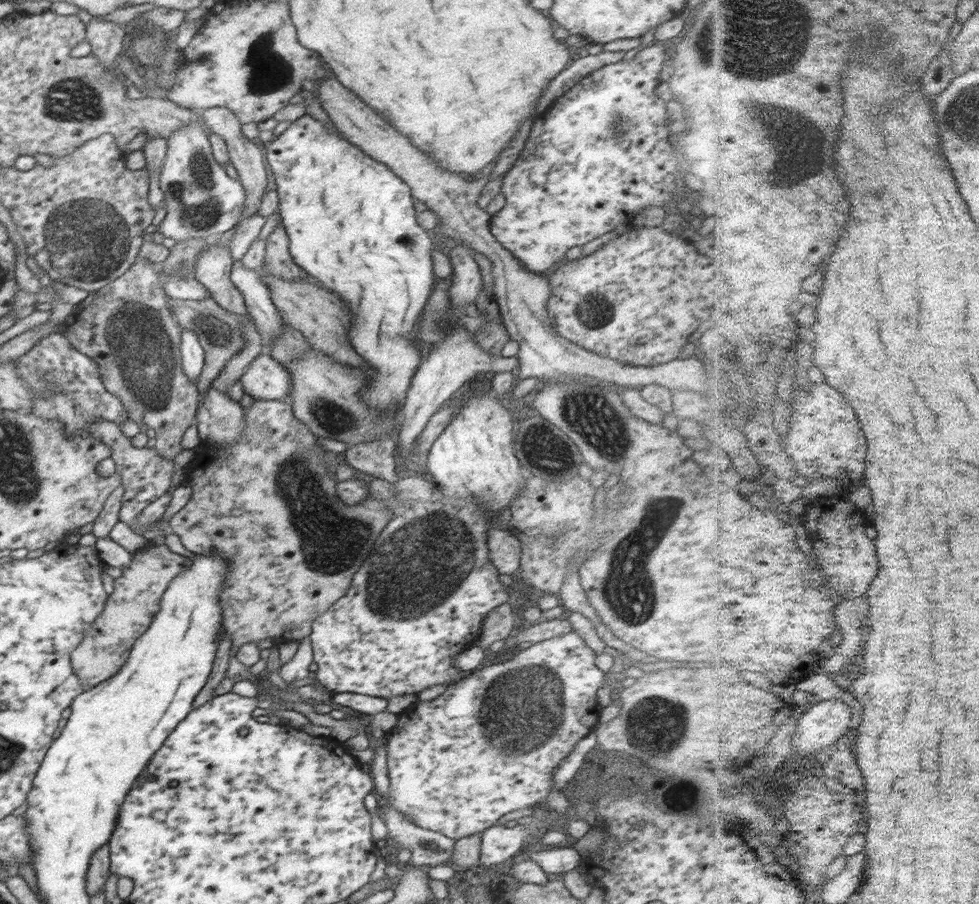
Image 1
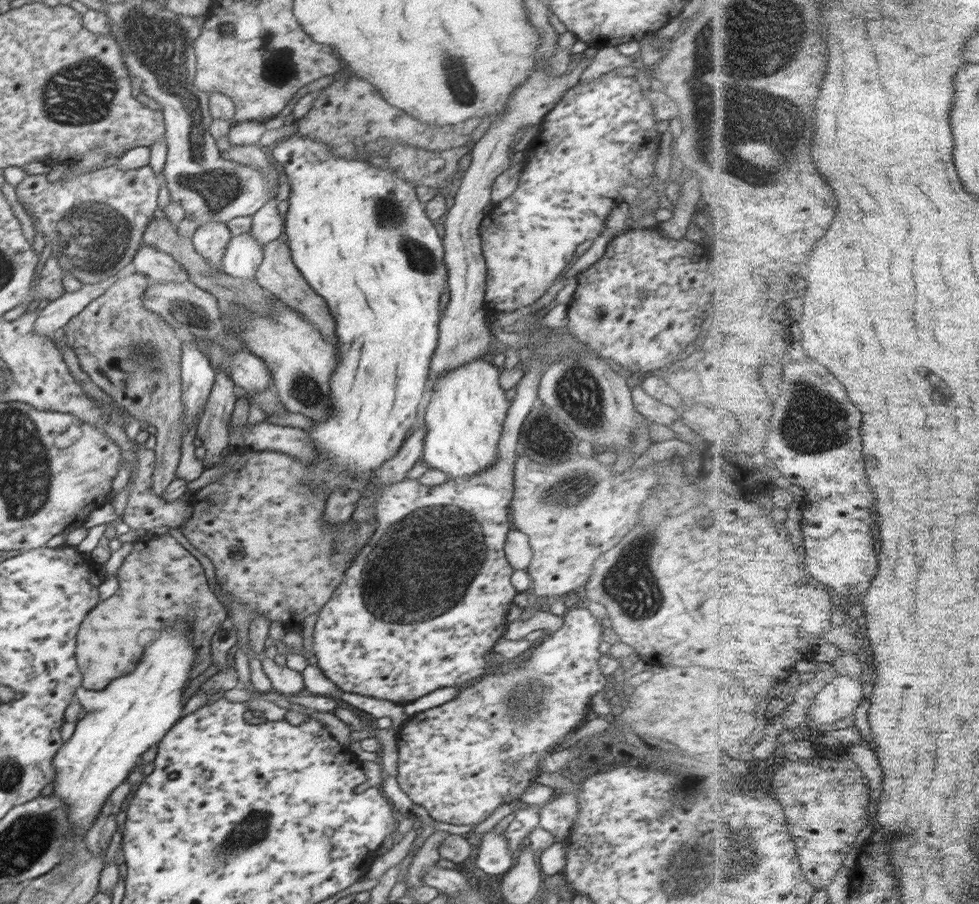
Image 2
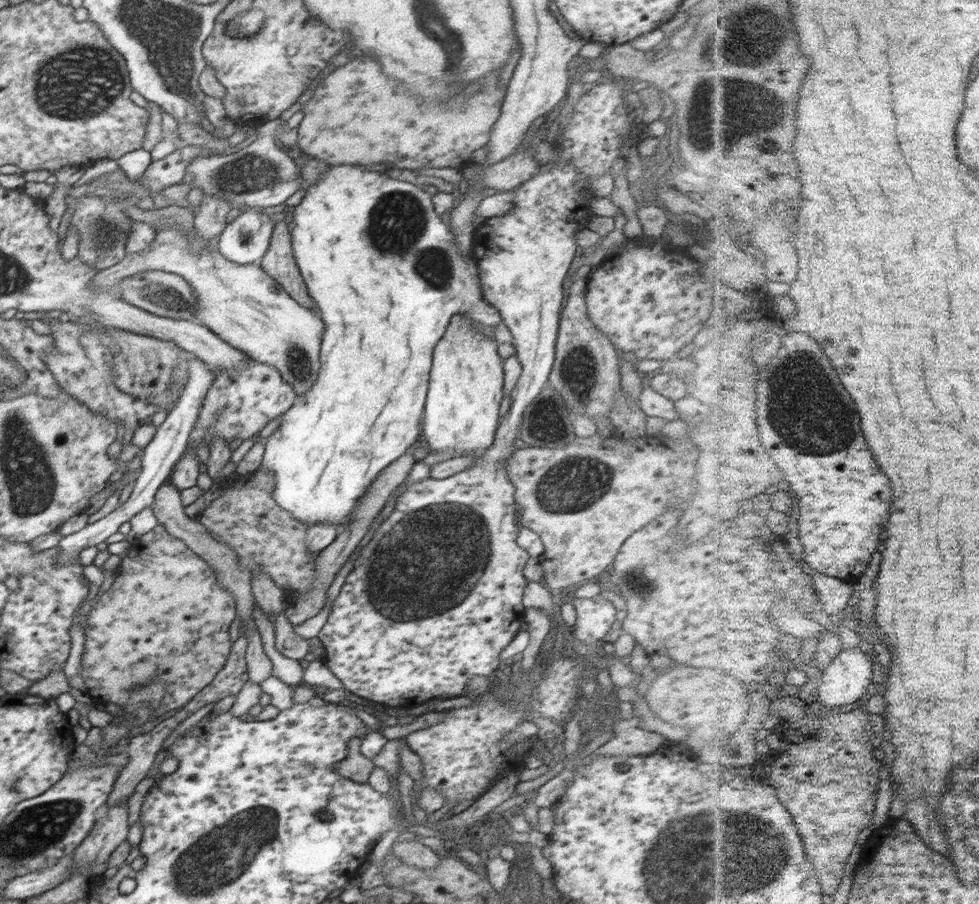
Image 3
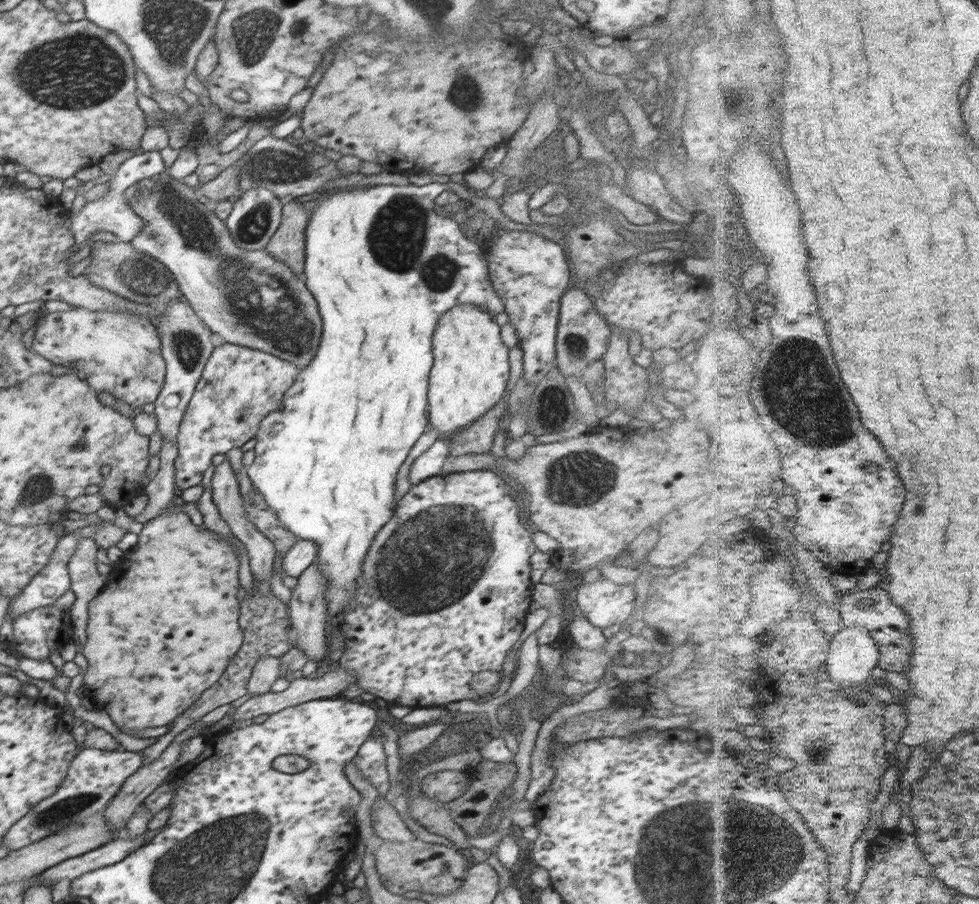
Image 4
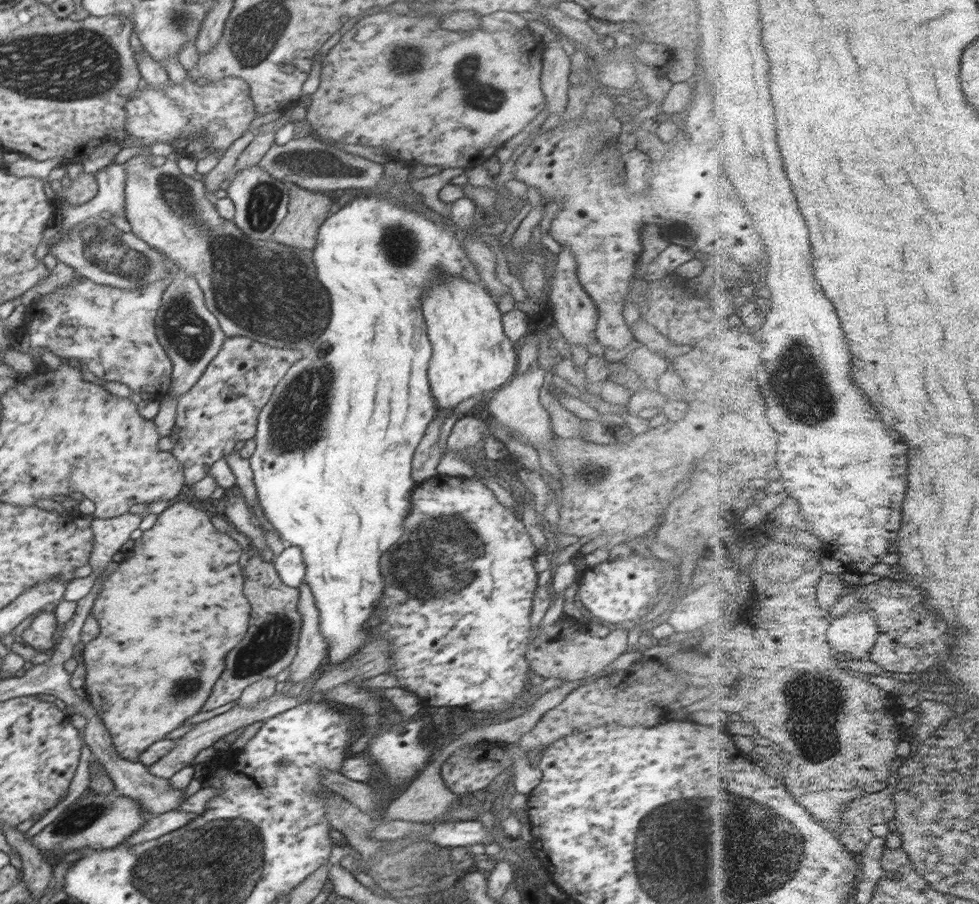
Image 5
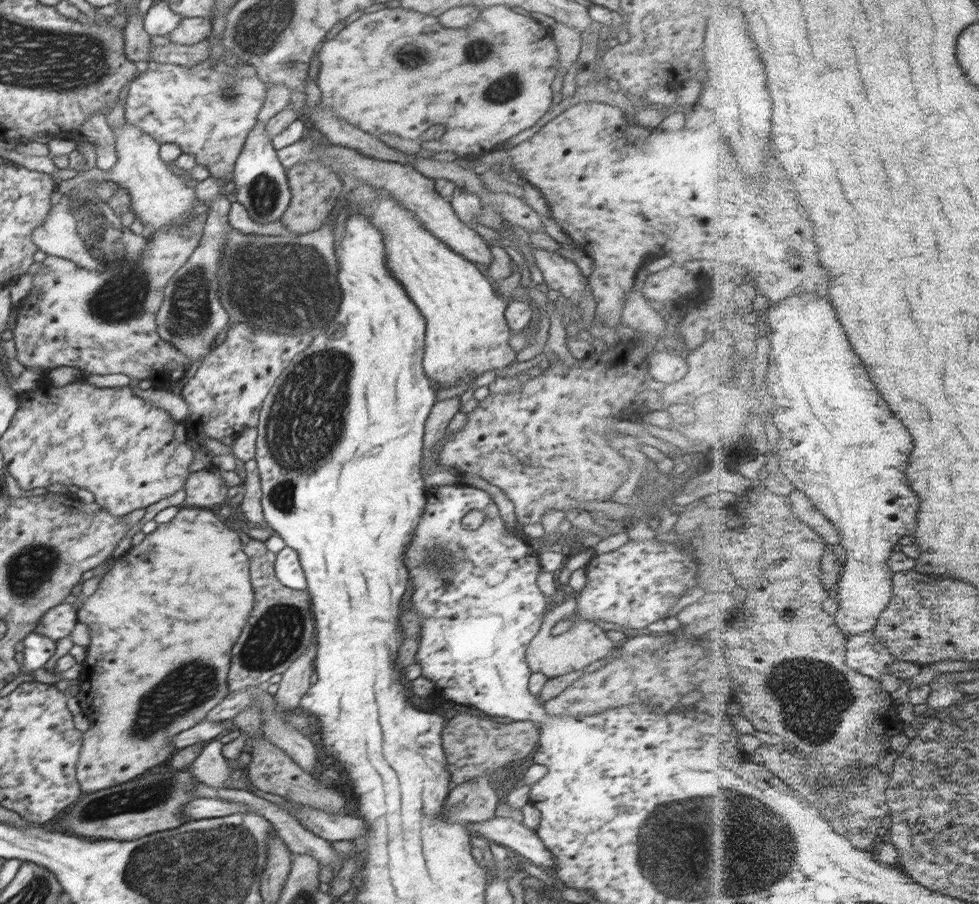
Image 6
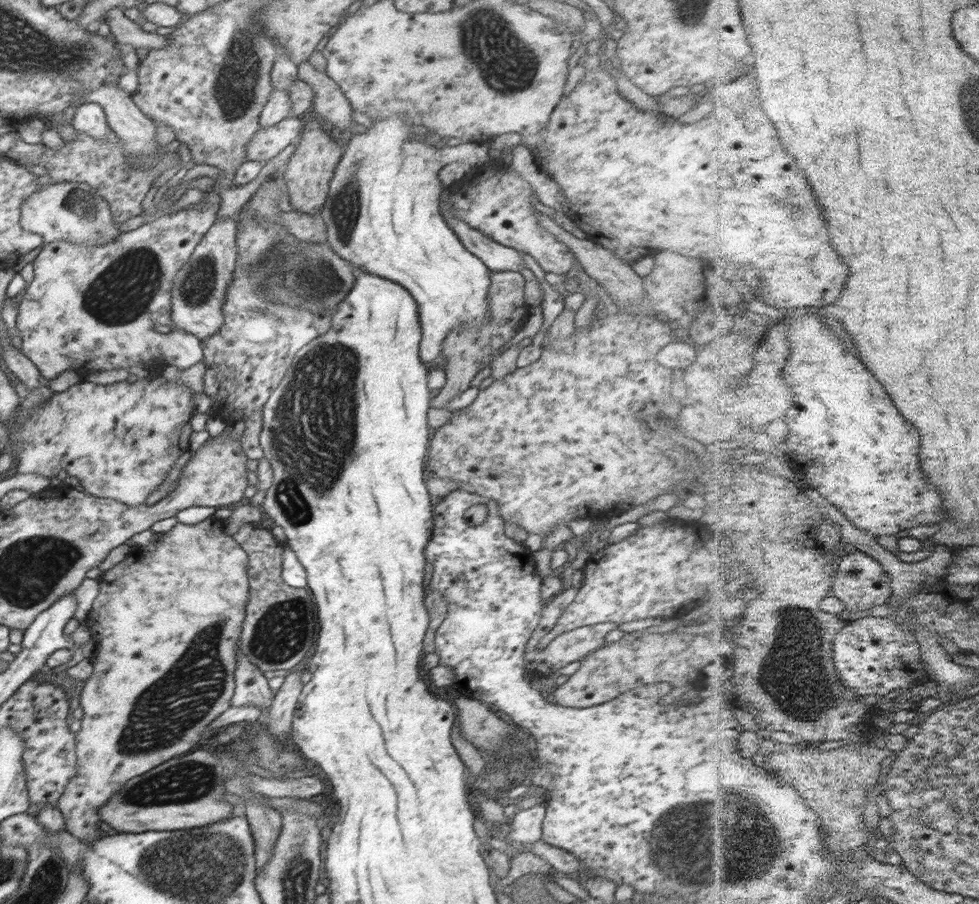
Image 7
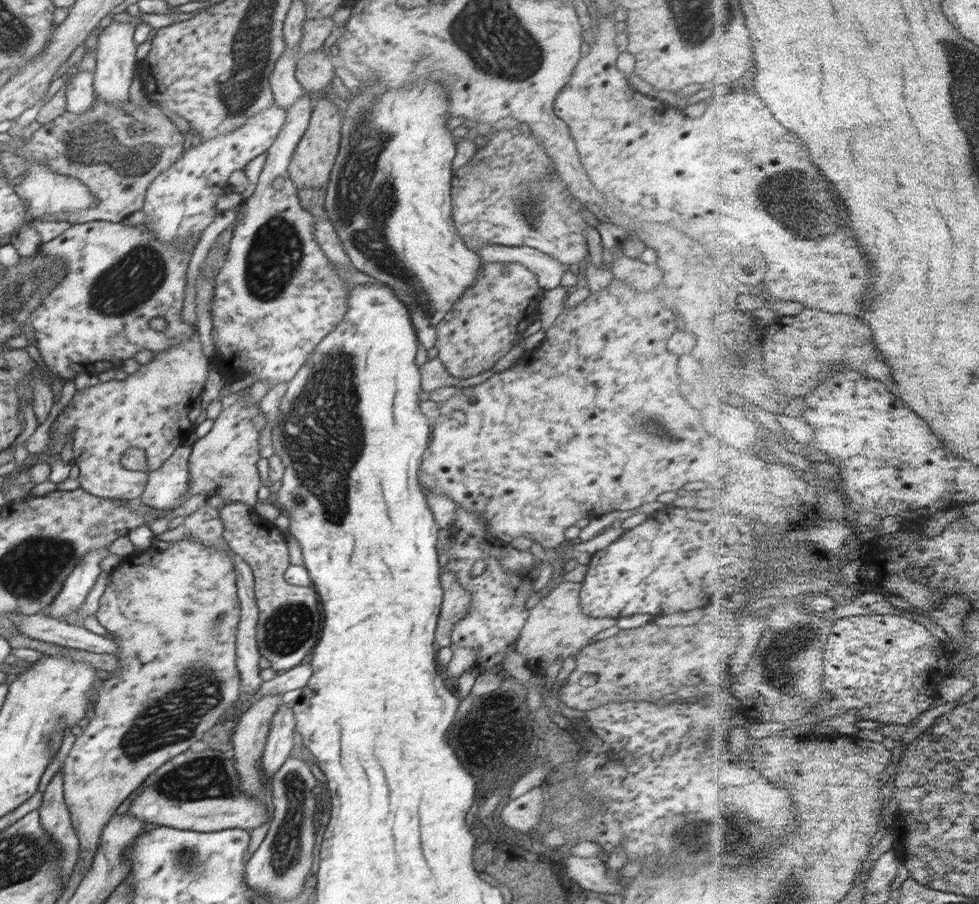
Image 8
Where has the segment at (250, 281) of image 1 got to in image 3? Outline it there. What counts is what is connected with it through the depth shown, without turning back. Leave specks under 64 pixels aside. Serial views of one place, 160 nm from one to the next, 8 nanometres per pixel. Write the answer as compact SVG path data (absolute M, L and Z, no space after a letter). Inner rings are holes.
M262 206L242 208L240 216L219 234L217 250L229 262L260 264L271 243L275 223Z

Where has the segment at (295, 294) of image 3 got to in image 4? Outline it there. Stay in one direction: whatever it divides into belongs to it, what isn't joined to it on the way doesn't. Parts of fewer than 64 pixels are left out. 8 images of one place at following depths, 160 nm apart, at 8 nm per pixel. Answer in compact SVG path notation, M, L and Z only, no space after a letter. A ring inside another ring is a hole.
M296 197L284 201L281 210L281 223L277 231L272 235L264 250L280 262L285 262L296 276L301 276L305 263L305 228L308 224L311 210L304 207L304 203L295 201Z

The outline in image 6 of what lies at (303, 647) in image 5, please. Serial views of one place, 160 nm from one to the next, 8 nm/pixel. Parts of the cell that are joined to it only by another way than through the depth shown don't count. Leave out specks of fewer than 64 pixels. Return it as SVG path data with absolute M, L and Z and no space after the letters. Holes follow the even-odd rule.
M317 642L309 647L281 675L278 691L274 695L278 704L284 707L286 714L299 706L302 697L311 687L310 676L314 674L314 663L317 655Z

